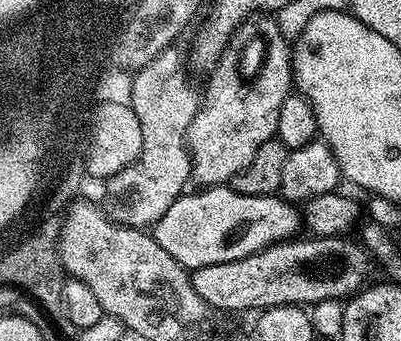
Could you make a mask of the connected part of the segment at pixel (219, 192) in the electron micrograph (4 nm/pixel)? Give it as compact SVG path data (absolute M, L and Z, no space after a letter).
M205 186L201 192L190 191L182 194L181 197L172 204L159 218L157 223L152 225L151 235L153 239L181 263L182 269L192 270L203 266L215 266L219 262L235 262L247 258L251 254L261 252L265 248L270 248L272 244L288 242L298 235L297 227L300 229L303 224L303 216L297 212L292 203L282 200L280 195L275 196L248 196L239 194L232 186Z

